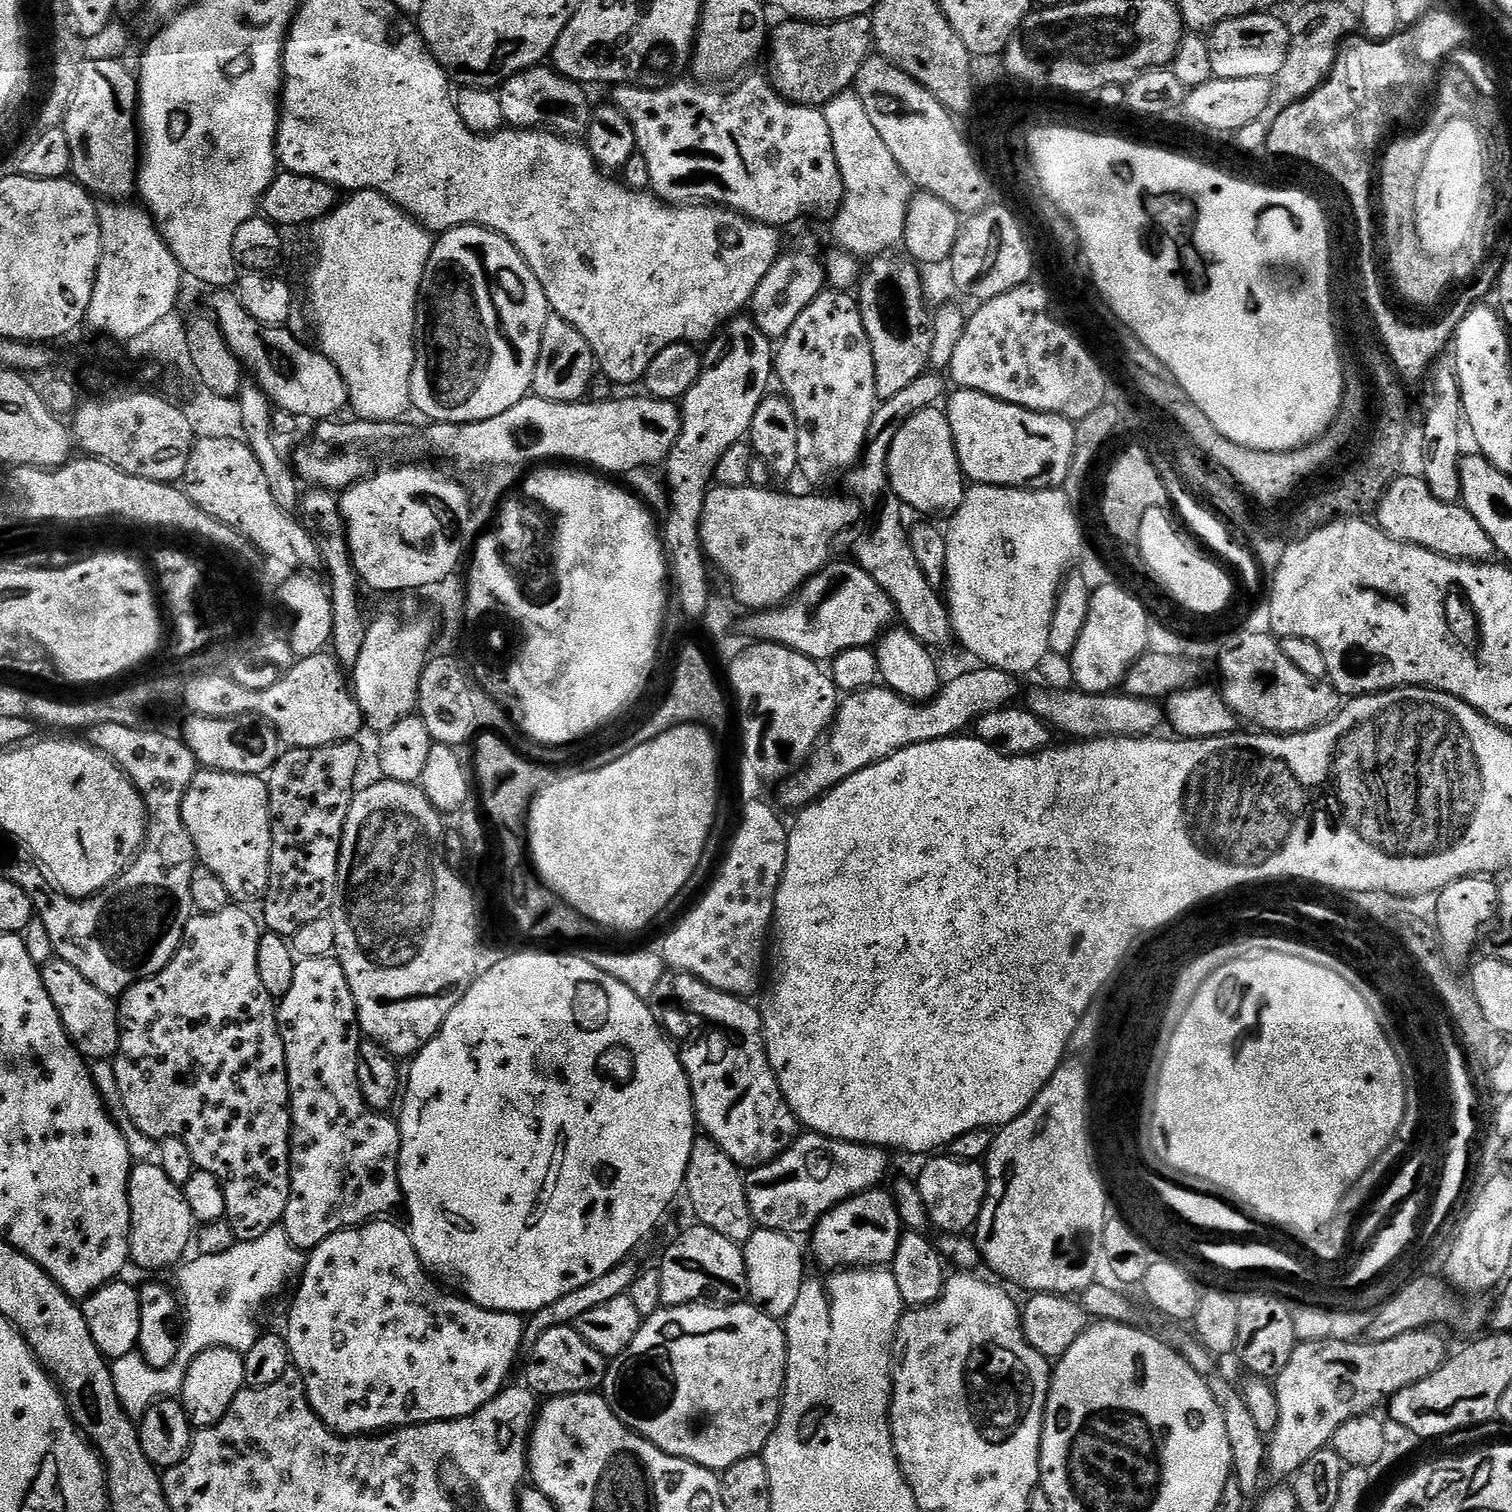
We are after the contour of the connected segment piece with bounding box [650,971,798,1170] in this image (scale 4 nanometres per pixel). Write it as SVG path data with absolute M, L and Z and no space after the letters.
M673 971L666 974L662 978L662 982L658 982L658 990L654 990L654 994L650 998L652 1005L652 1013L656 1019L660 1021L661 1028L668 1033L669 1037L678 1045L680 1061L688 1075L688 1081L692 1084L692 1095L696 1102L696 1119L699 1127L702 1129L703 1135L710 1137L718 1146L722 1146L722 1150L726 1150L726 1154L730 1154L730 1158L734 1158L734 1162L745 1170L760 1168L763 1164L770 1163L775 1160L780 1153L796 1141L798 1135L798 1121L792 1112L792 1107L786 1102L786 1098L780 1089L780 1079L774 1074L774 1070L770 1066L770 1058L768 1051L764 1045L764 1017L761 1009L756 1008L747 999L731 996L728 992L718 990L714 986L710 986L706 982L702 982L698 978L694 978L685 972Z

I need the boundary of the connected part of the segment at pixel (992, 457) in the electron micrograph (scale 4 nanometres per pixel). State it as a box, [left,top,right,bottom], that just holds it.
[946,388,1076,489]

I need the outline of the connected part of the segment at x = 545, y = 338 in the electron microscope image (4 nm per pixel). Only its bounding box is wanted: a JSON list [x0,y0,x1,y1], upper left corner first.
[532,315,597,404]

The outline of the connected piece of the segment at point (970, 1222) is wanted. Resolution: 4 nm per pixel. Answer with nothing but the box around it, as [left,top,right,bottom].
[916,1154,988,1235]

